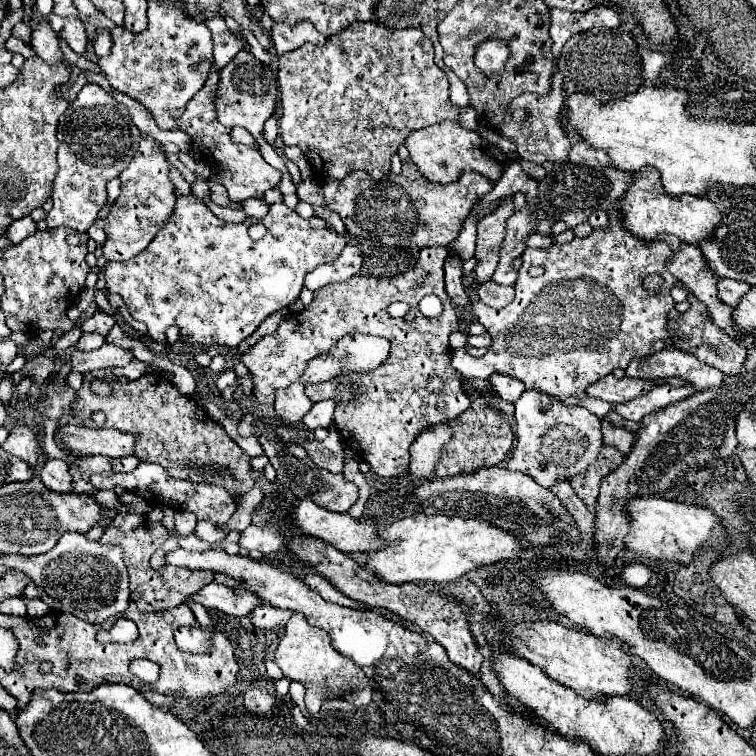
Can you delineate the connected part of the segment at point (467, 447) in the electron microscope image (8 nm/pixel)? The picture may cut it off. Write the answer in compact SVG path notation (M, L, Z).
M478 397L472 401L472 405L456 419L450 421L452 429L452 439L450 443L442 449L440 461L436 463L434 473L438 477L448 477L448 475L458 475L466 469L480 469L480 467L494 467L500 465L515 443L515 433L510 423L510 415L502 411L488 409L486 397Z

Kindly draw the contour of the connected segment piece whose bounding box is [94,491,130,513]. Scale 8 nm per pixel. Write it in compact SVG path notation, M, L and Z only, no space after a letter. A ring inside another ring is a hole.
M98 491L94 497L96 497L96 501L98 501L100 505L104 505L104 507L108 507L108 509L112 509L112 507L114 507L118 513L130 513L124 505L120 505L120 503L118 503L118 499L116 499L116 493L114 493L114 491Z

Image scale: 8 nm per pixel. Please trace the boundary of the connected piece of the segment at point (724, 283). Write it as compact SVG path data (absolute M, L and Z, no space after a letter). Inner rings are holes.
M720 279L718 281L718 299L730 307L738 305L740 297L750 289L748 283L736 281L736 279Z

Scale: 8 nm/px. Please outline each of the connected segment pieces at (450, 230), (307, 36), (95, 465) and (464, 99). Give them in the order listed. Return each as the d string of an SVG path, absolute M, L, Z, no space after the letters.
M404 165L400 175L388 175L374 181L364 171L354 171L338 181L324 181L324 199L330 209L334 209L350 235L364 237L388 247L432 247L450 245L460 229L462 221L472 211L476 199L492 191L492 183L476 173L462 173L462 177L452 185L438 185L426 181L416 169L416 165Z
M301 21L294 26L274 23L270 37L272 37L274 49L276 49L278 55L294 51L306 41L310 41L311 44L316 46L318 44L323 45L326 42L326 37L318 32L310 21Z
M82 457L76 461L76 467L80 473L92 475L92 473L110 473L112 465L108 457Z
M446 75L446 77L448 77L448 81L450 81L450 101L452 101L456 107L470 106L466 85L464 85L456 75Z

